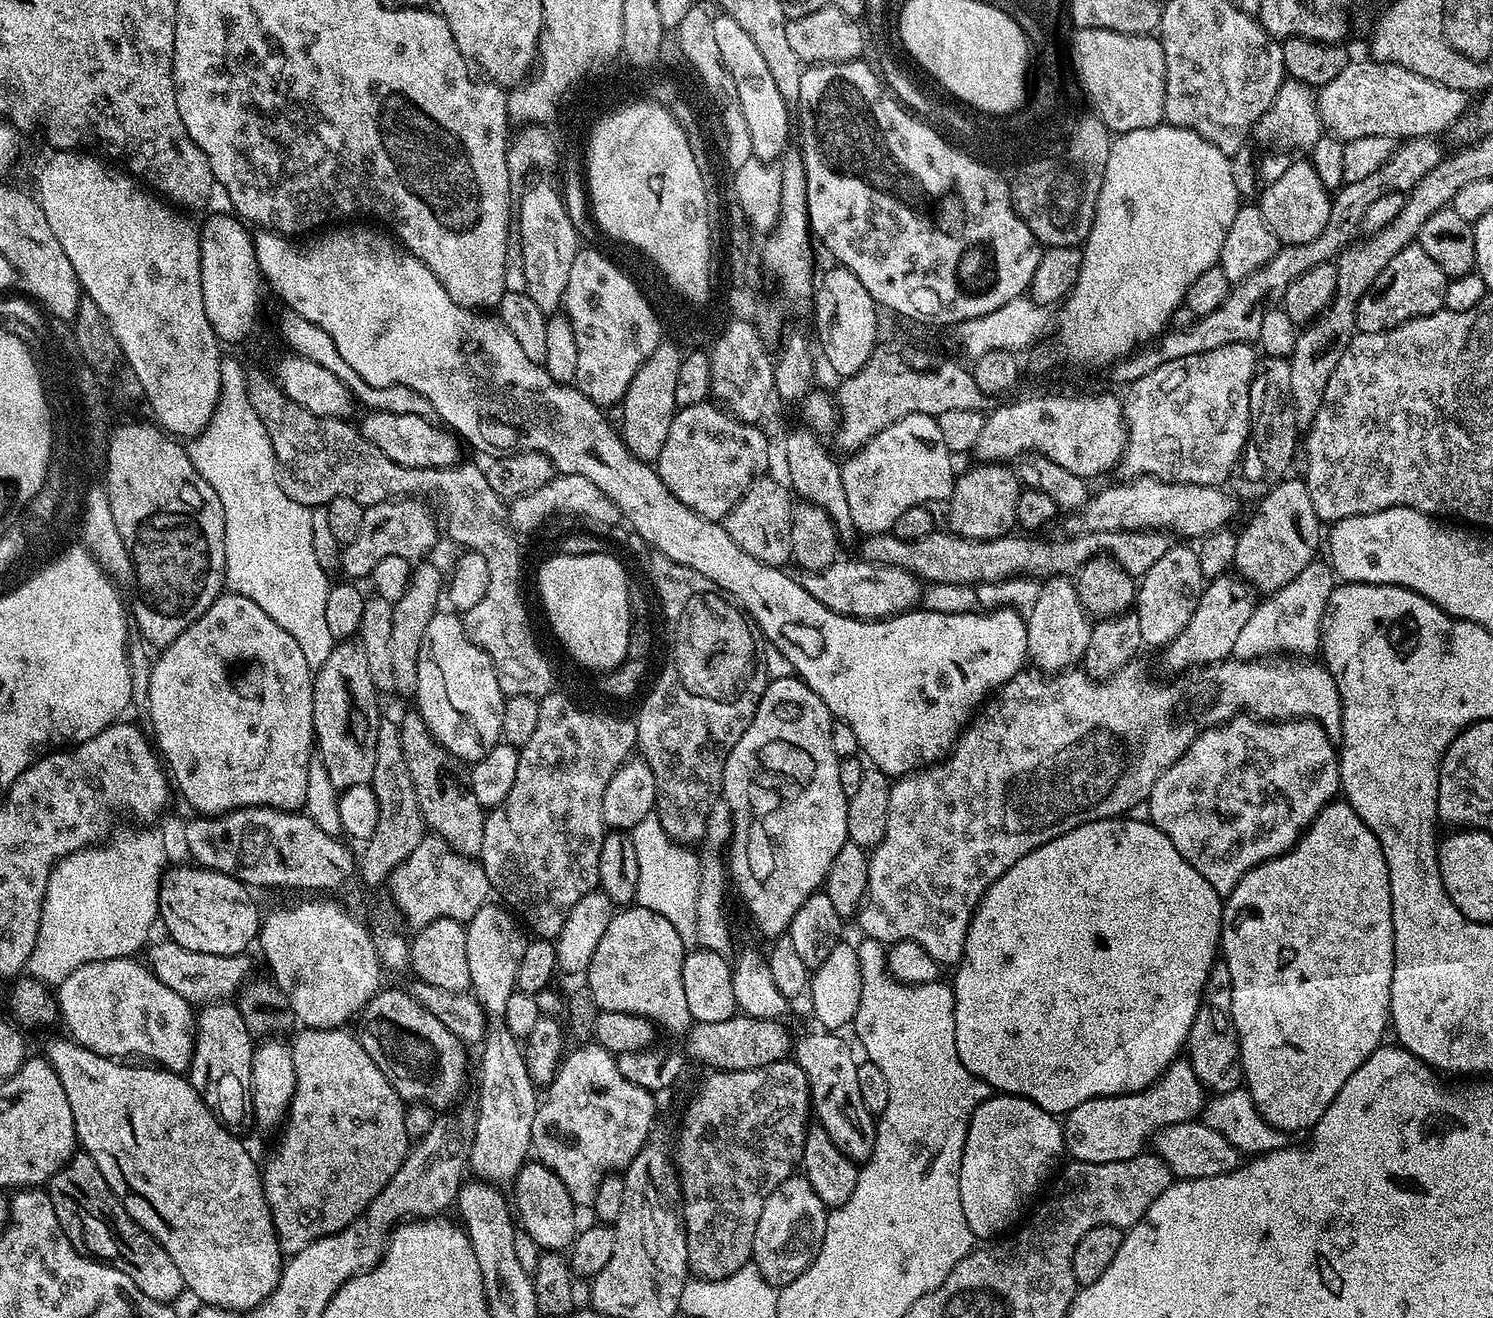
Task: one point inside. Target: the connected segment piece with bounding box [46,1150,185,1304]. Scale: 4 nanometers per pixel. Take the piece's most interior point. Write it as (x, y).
(91, 1215)

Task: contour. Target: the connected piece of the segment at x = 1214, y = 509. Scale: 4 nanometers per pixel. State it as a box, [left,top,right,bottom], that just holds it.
[1068,476,1237,538]

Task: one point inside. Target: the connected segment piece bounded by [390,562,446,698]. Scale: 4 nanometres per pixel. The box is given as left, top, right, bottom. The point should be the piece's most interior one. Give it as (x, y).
(420, 601)

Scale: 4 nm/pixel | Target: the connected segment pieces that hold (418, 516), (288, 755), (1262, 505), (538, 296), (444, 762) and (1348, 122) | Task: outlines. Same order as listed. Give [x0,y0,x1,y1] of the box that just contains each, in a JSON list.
[[339,498,436,582],[148,592,314,816],[1234,478,1322,594],[514,181,582,314],[399,711,486,857],[1318,58,1470,142]]

